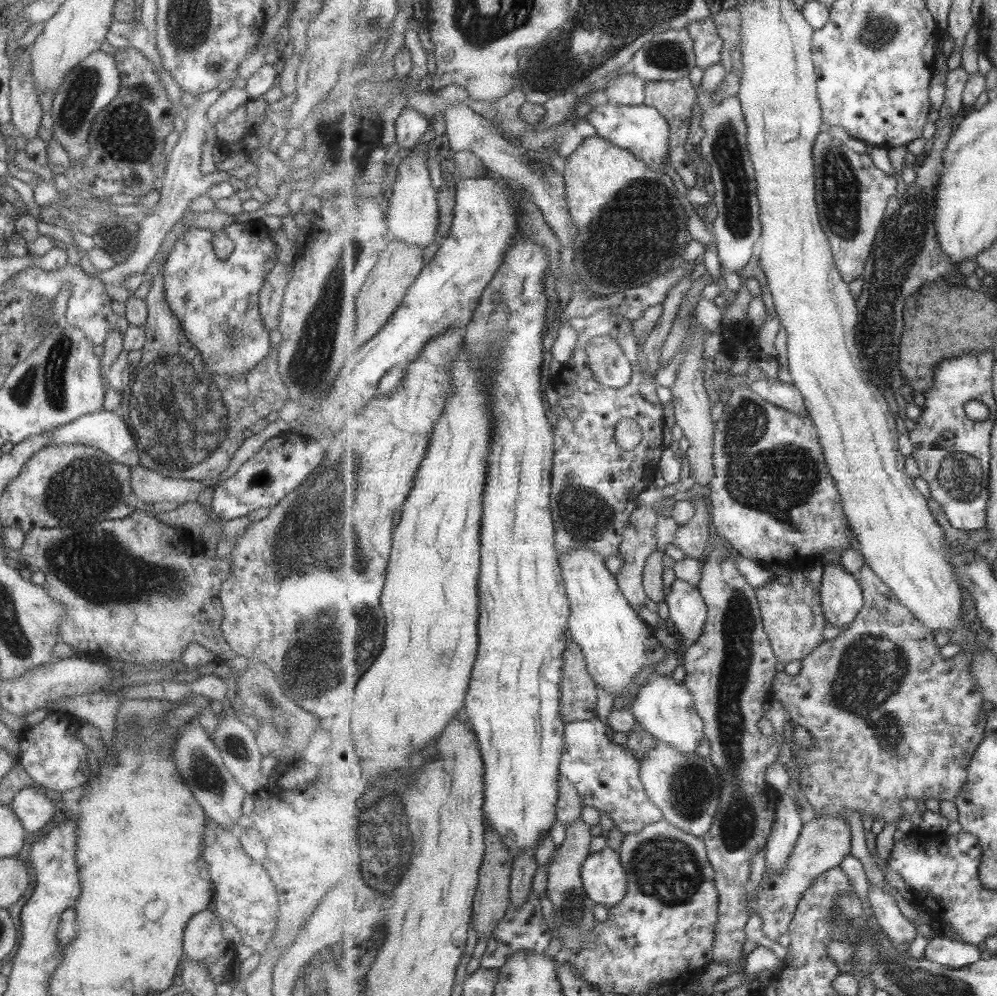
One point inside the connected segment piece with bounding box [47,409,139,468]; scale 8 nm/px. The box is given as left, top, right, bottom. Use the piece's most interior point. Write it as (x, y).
(106, 431)

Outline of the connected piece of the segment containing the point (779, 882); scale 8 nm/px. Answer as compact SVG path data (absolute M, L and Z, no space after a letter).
M839 814L815 817L809 823L805 823L782 873L765 874L757 892L749 895L749 914L755 913L762 919L764 935L777 942L782 934L788 934L799 904L809 888L822 874L838 867L843 858L850 854L851 830L848 821Z

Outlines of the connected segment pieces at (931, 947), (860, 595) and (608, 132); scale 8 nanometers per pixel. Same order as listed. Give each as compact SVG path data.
M939 936L929 941L924 957L942 966L959 969L979 962L981 950L977 948L977 945L963 941L954 942Z
M841 562L822 564L820 591L827 620L830 624L847 630L866 603L862 584Z
M609 101L599 102L586 114L586 118L593 126L596 126L597 135L611 141L619 148L634 152L657 172L665 172L663 156L667 158L671 166L668 149L671 127L658 108L647 106L645 103L625 106Z

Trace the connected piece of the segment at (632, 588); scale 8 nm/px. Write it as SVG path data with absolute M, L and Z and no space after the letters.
M649 505L635 508L635 512L633 512L631 518L629 518L629 524L627 524L625 530L623 530L623 542L618 552L621 554L623 567L616 577L623 594L627 597L627 600L630 601L631 606L633 606L635 610L637 610L639 606L645 606L645 602L647 602L648 596L644 589L644 572L647 560L657 551L657 542L659 542L657 526L654 524L657 513L657 508L653 508Z

